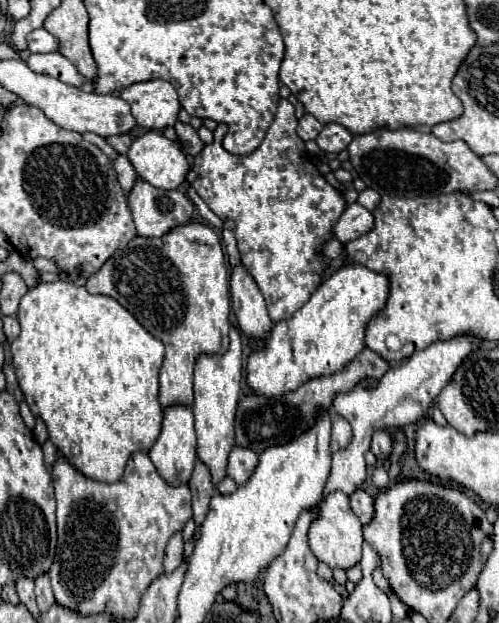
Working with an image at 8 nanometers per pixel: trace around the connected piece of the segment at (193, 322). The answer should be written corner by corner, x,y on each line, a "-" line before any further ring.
187,222
171,228
161,238
135,236
125,248
119,248
99,272
89,276
87,290
91,294
105,294
125,306
155,338
161,338
167,354
161,366
161,406
169,402
193,404
193,366
199,354
223,354
229,348
229,276
221,242
211,226
201,222

